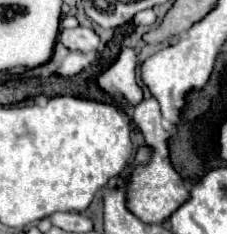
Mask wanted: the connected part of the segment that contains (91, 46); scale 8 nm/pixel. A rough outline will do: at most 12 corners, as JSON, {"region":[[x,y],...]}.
{"region":[[89,27],[63,29],[61,43],[71,51],[97,51],[99,35]]}

